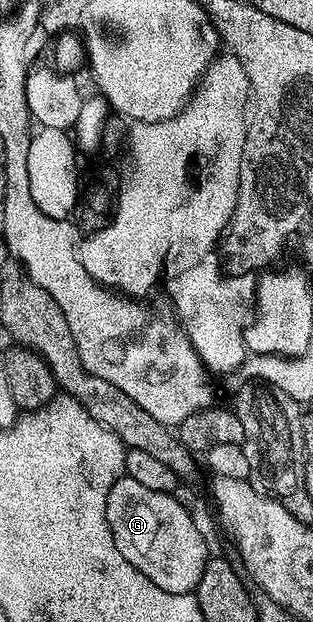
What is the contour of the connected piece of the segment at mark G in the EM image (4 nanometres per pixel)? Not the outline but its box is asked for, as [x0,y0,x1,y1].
[107,475,211,594]

